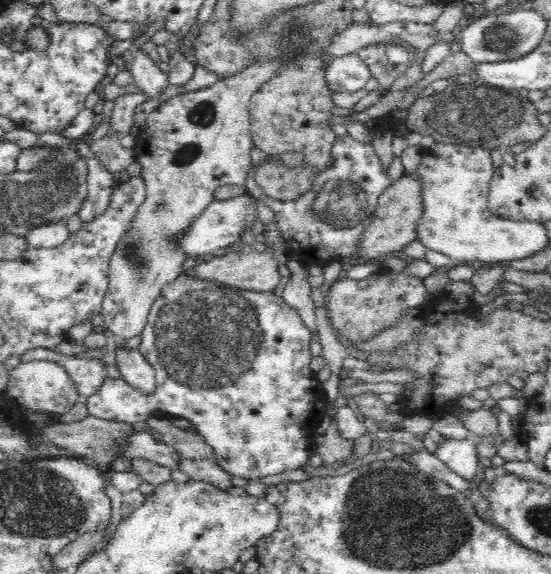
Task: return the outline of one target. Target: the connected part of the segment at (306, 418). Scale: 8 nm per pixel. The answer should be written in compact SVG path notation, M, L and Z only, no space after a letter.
M180 275L172 284L166 285L161 295L152 305L148 316L147 325L140 335L142 342L137 351L142 352L149 364L156 370L154 393L145 395L138 389L132 389L130 384L115 380L106 376L95 395L87 400L88 414L90 416L117 421L141 428L146 419L162 419L170 416L189 420L193 429L206 440L210 447L214 448L217 464L234 477L242 479L260 479L266 475L280 475L284 471L296 471L304 467L310 461L310 454L315 450L315 430L320 425L322 418L327 415L327 394L321 382L316 378L316 373L310 368L310 342L315 338L311 330L302 322L297 312L292 310L273 292L254 292L242 289L230 289L228 286L220 286L218 283L192 278L191 275Z

